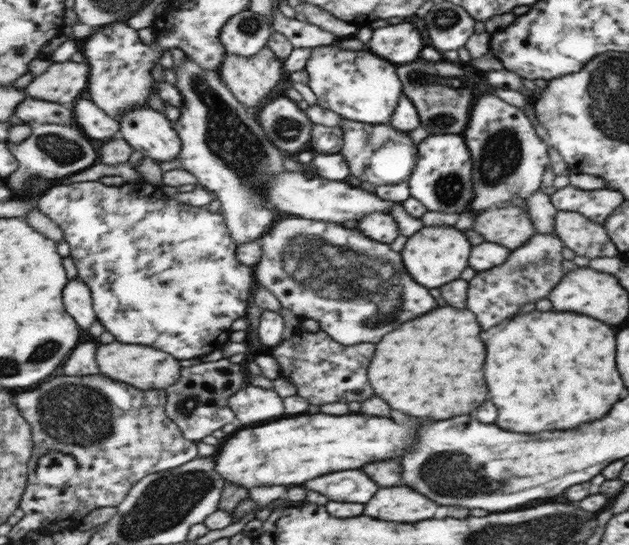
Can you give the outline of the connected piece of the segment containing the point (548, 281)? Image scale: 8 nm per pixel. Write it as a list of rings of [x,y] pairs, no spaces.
[[[537,234],[521,244],[521,247],[509,251],[509,256],[492,269],[477,272],[469,280],[469,312],[477,312],[481,328],[491,328],[513,316],[523,304],[531,304],[549,294],[549,290],[563,278],[567,272],[561,266],[561,248],[563,244],[555,235]]]

